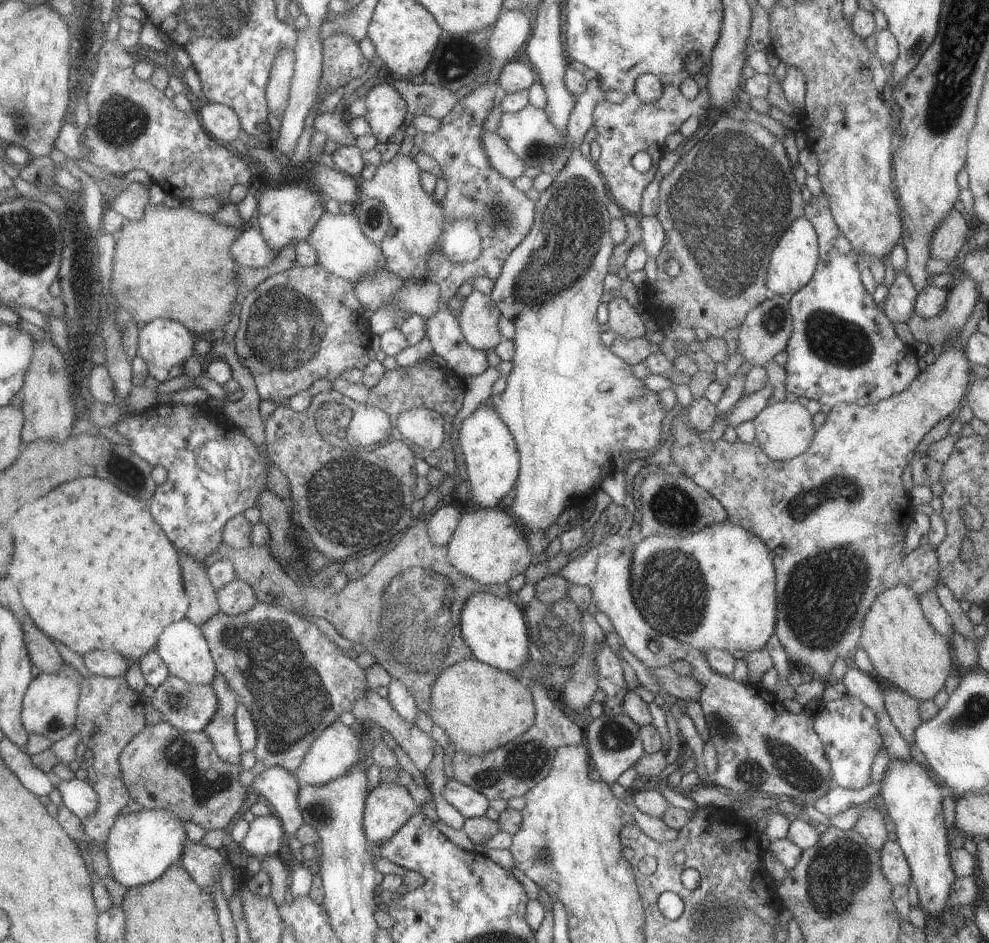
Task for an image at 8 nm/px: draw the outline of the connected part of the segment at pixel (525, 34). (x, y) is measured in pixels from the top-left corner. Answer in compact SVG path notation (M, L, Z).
M521 9L505 10L498 15L493 28L491 28L488 36L488 51L491 61L491 68L487 74L487 81L495 81L502 66L514 60L515 52L521 48L523 42L527 42L532 28L532 16L526 15Z

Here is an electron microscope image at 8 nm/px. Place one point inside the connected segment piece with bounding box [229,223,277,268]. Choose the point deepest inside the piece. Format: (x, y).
(248, 249)

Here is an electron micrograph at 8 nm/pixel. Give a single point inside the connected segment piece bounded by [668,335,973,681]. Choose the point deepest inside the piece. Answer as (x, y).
(828, 572)

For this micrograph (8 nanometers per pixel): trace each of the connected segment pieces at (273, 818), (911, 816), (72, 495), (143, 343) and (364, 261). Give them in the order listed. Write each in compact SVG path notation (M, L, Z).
M275 814L255 817L248 824L248 830L239 844L233 847L255 858L275 855L281 845L285 843L286 832L281 826L282 821Z
M909 757L908 759L891 759L890 762L887 764L887 769L882 774L880 779L880 785L879 785L879 792L878 794L881 796L884 807L888 812L888 818L892 820L895 828L895 836L896 841L899 843L899 846L901 847L901 850L903 851L903 854L905 855L909 870L910 870L910 876L912 878L913 885L915 886L917 892L918 892L918 904L921 906L921 908L924 910L925 914L931 915L934 917L939 918L943 912L943 909L946 907L947 910L950 910L948 906L945 905L945 900L947 898L947 894L949 894L949 888L950 884L954 880L954 874L951 870L950 864L949 864L949 851L950 848L950 835L952 834L952 831L947 830L943 826L943 820L941 816L941 798L943 795L947 793L944 788L941 788L939 785L931 779L931 776L929 776L929 772L925 770L925 768L921 765L919 765L919 762L915 761L913 757Z
M99 477L75 478L57 486L55 490L51 490L49 494L23 504L23 508L19 508L15 512L15 516L11 516L9 520L11 526L11 538L13 538L13 560L9 562L9 576L15 590L19 593L21 602L34 622L34 625L43 631L45 635L53 640L57 640L73 650L80 656L89 651L99 649L102 651L113 651L119 653L122 657L137 662L147 651L150 651L156 645L158 634L168 624L185 618L186 608L188 606L188 598L182 583L181 569L178 563L178 554L176 548L167 540L165 533L161 527L151 518L151 513L147 507L147 503L138 498L125 496L122 490L119 490L114 484Z
M153 319L140 325L138 330L138 349L140 356L147 368L149 376L158 383L170 381L183 372L183 362L191 355L195 355L193 333L180 322L171 319Z
M324 211L311 227L305 241L313 247L319 266L331 274L335 273L335 276L341 277L351 284L354 284L367 271L385 269L378 244L368 241L363 236L355 214L344 215L340 212L338 215L331 215L331 213Z

